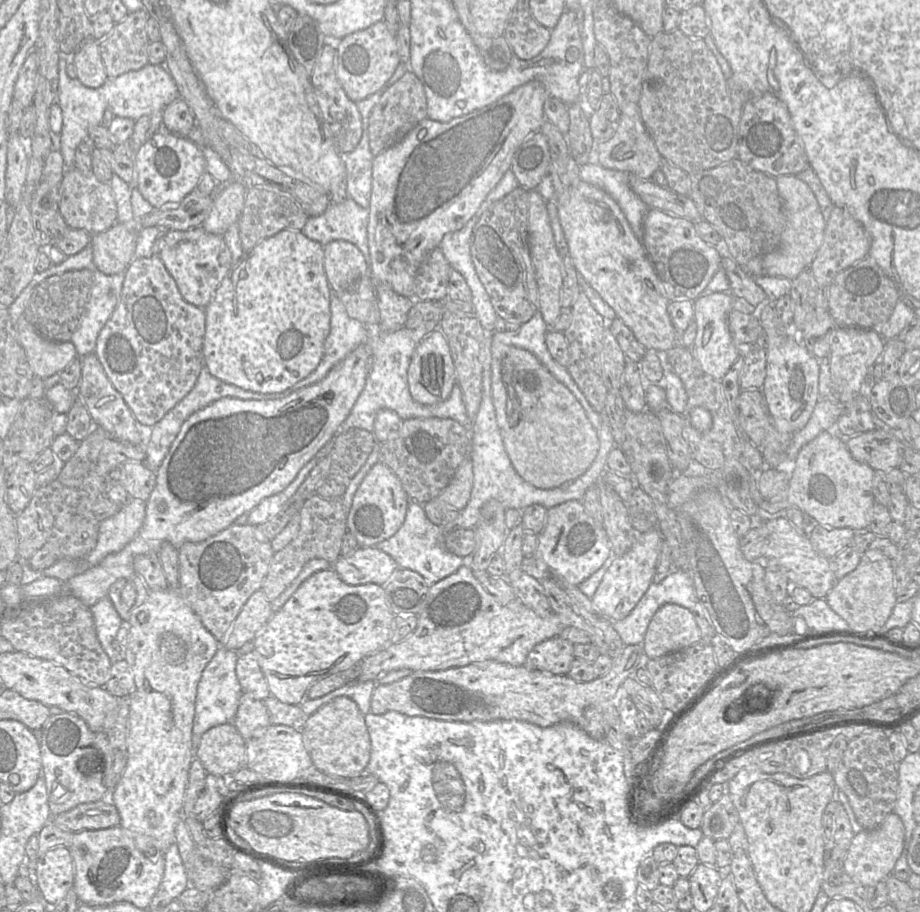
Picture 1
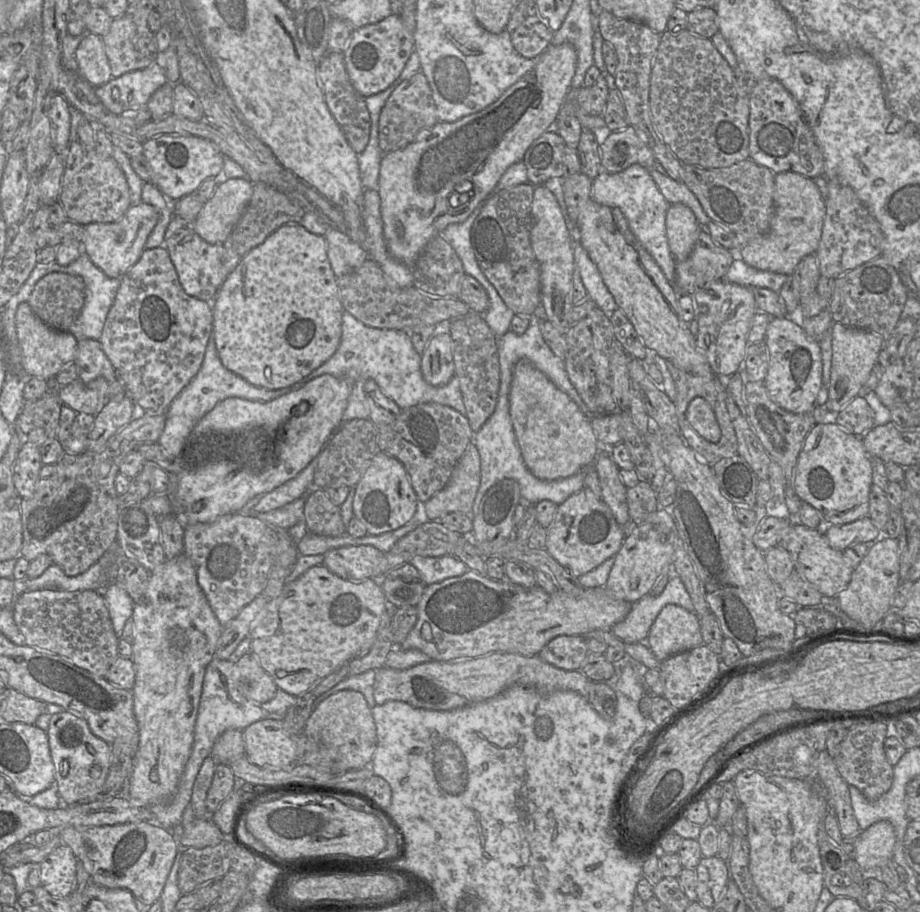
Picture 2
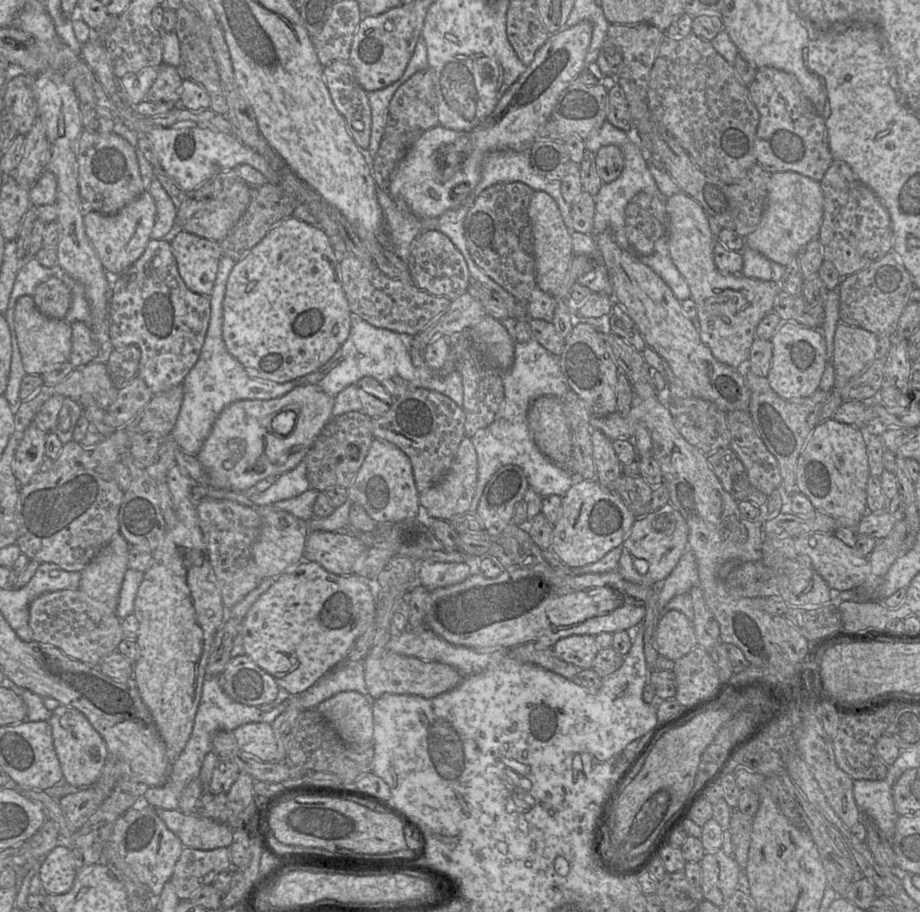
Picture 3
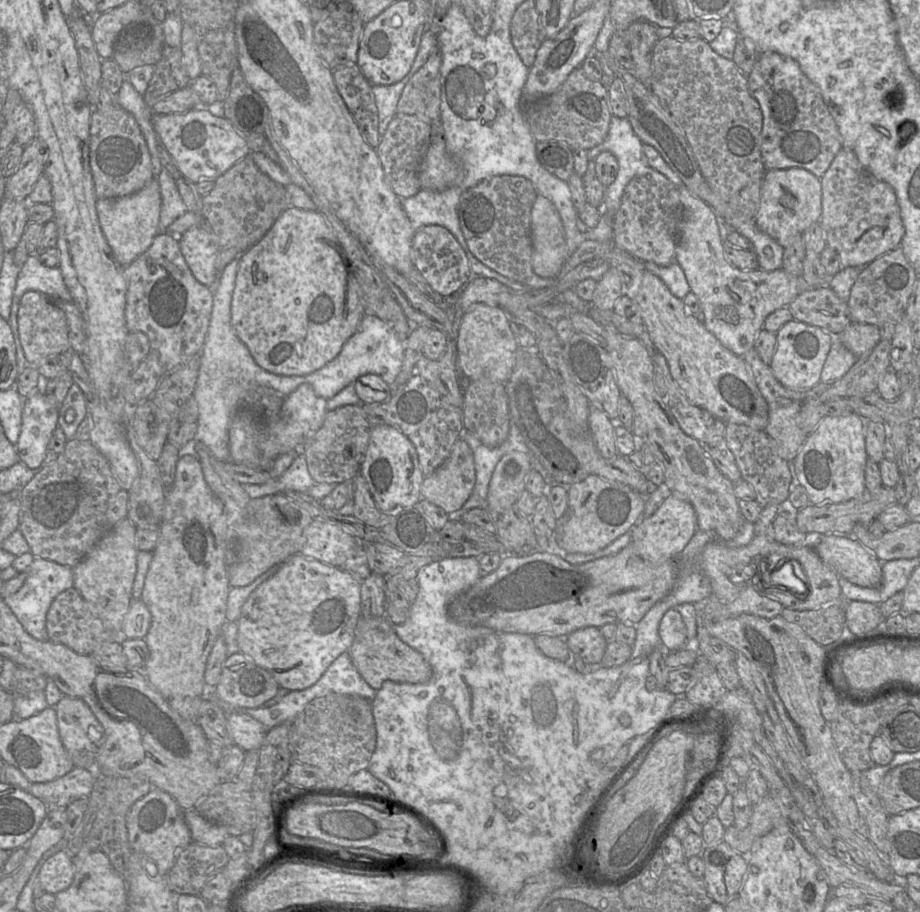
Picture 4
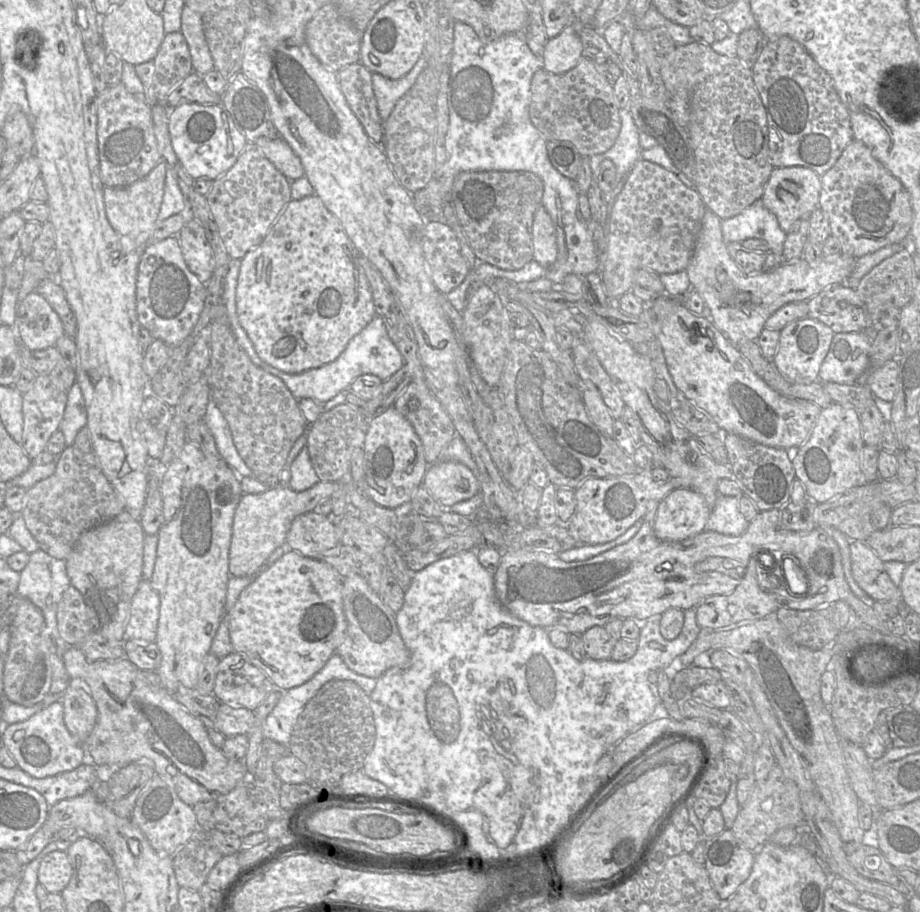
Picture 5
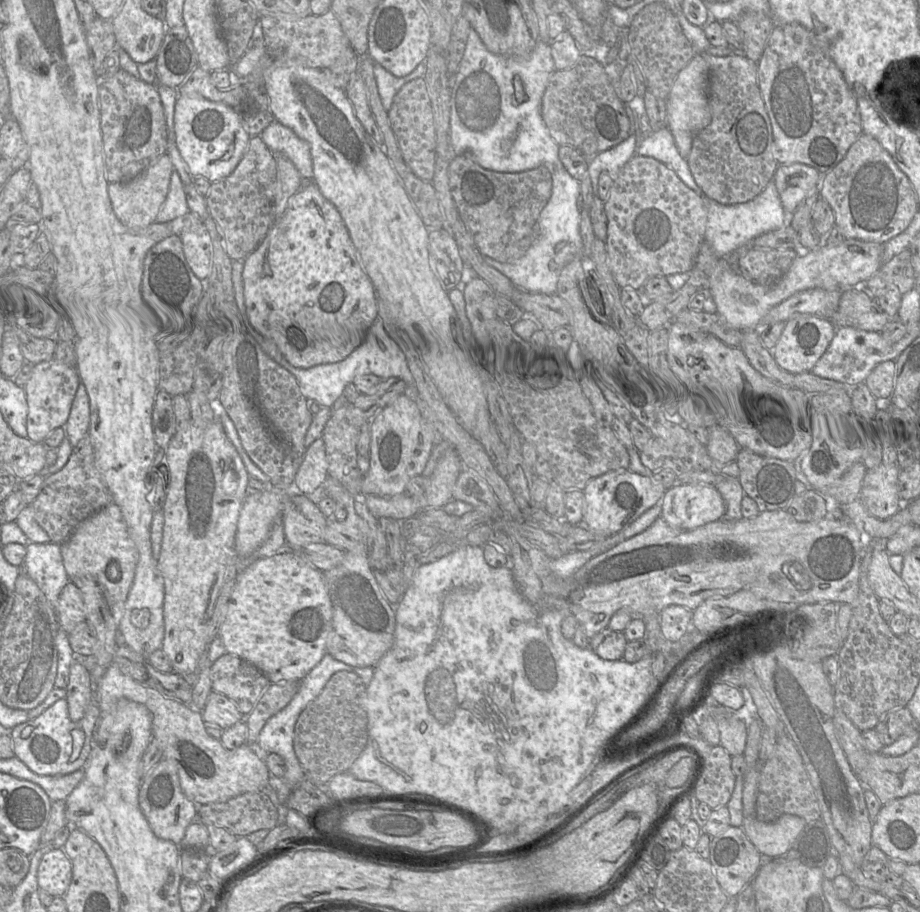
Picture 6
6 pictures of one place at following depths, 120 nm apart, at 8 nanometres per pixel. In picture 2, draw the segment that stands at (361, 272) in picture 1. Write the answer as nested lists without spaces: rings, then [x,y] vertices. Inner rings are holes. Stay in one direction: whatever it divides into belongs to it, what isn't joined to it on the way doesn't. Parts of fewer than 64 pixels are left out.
[[[331,226],[324,237],[328,260],[336,278],[357,269],[368,259],[367,252],[338,228]]]

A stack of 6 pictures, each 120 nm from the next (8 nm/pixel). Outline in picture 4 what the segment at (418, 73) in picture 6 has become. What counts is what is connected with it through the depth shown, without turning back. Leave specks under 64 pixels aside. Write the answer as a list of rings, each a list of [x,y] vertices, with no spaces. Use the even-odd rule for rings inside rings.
[[[421,64],[412,74],[407,74],[402,80],[391,85],[372,85],[372,91],[378,111],[378,132],[382,137],[396,114],[397,103],[401,97],[404,87],[423,66]]]

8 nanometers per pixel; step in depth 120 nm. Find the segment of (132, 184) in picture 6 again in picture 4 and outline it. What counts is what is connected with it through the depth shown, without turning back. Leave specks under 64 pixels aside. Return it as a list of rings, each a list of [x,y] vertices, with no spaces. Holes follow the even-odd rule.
[[[157,177],[138,192],[116,199],[97,199],[96,211],[104,237],[115,260],[123,267],[143,254],[158,234],[161,209],[160,188]]]

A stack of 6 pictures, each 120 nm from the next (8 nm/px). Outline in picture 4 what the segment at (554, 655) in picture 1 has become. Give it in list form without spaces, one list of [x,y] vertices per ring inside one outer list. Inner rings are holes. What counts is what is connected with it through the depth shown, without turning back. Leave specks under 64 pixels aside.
[[[584,627],[568,634],[565,642],[572,654],[580,656],[586,663],[599,665],[608,641],[598,627]]]

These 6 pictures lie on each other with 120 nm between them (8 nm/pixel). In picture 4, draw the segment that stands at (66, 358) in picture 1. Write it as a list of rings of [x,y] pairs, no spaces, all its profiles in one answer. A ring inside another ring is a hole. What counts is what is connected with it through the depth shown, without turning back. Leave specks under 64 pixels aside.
[[[26,292],[20,300],[18,309],[18,333],[27,362],[39,363],[51,355],[66,353],[70,350],[67,319],[64,312],[43,293]]]

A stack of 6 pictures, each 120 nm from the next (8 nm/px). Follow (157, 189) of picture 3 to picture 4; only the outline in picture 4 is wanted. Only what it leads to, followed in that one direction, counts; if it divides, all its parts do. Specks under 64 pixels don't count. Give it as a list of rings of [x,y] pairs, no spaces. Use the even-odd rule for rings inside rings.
[[[162,170],[157,176],[157,180],[161,196],[158,233],[167,233],[168,227],[186,213],[187,208],[179,194],[176,181],[167,170]]]

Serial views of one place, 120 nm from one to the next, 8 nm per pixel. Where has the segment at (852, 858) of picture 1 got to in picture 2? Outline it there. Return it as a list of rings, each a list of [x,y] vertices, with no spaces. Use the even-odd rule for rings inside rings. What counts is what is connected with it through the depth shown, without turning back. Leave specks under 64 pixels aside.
[[[880,820],[859,834],[854,860],[865,871],[884,866],[892,859],[895,829],[888,820]]]

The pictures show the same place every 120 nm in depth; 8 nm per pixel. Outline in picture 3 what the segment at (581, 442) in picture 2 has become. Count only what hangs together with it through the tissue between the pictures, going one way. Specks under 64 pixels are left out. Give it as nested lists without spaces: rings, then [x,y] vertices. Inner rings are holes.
[[[542,396],[532,402],[527,420],[540,452],[555,464],[565,464],[572,454],[572,435],[563,411],[563,402]]]

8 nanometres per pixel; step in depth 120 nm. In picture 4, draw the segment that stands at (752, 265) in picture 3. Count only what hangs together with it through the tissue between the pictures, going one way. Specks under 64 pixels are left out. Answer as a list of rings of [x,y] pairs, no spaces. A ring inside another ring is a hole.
[[[754,221],[743,223],[736,231],[752,243],[752,251],[757,256],[759,269],[774,271],[782,268],[785,248],[760,231]]]

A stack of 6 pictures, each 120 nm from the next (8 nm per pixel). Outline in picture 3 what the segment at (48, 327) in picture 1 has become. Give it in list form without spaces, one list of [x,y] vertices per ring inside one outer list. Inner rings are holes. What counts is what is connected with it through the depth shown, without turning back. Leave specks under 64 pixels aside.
[[[56,277],[40,283],[32,297],[37,309],[53,319],[64,319],[71,306],[69,288]]]

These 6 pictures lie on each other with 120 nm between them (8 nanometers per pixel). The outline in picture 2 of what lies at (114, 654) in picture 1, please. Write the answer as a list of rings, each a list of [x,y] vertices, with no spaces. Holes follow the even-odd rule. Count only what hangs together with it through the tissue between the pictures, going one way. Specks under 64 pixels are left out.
[[[114,582],[106,586],[101,594],[106,603],[115,635],[120,639],[125,623],[131,619],[134,601],[124,588]]]

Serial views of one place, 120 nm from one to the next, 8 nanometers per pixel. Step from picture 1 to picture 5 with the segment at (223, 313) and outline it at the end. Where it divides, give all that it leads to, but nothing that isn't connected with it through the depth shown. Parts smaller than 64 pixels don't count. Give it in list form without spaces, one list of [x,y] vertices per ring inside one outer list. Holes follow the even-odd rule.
[[[316,194],[299,200],[291,199],[260,245],[248,251],[241,259],[236,288],[236,314],[257,355],[272,367],[290,374],[318,368],[334,361],[344,351],[349,341],[366,327],[376,315],[369,282],[358,262],[358,251],[346,234],[339,219],[325,207]]]

